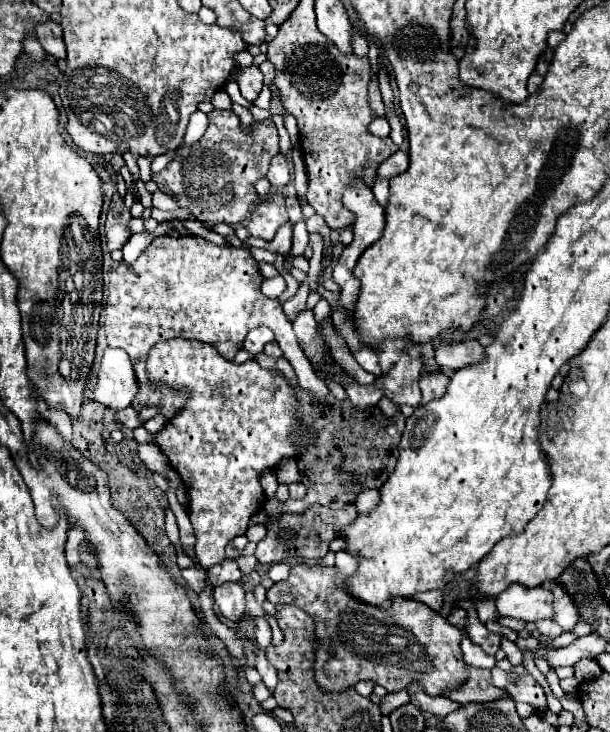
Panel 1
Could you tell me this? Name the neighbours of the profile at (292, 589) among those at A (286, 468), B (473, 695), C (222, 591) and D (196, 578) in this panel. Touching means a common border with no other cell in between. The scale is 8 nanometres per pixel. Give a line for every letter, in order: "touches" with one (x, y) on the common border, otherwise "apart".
A: apart
B: touches (458, 684)
C: apart
D: apart

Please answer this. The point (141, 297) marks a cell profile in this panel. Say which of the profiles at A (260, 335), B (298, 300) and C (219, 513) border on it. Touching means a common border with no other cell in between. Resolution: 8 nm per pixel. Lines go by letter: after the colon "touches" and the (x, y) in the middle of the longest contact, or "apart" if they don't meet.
A: touches (258, 326)
B: touches (286, 314)
C: touches (172, 387)

